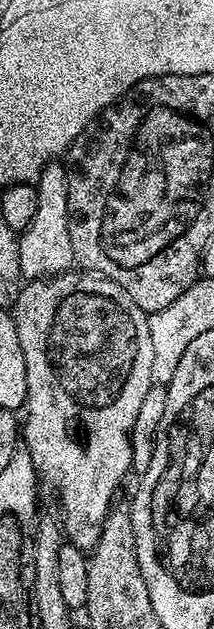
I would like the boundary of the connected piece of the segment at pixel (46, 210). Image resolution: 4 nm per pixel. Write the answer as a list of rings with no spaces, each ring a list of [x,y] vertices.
[[[51,162],[38,175],[36,181],[38,205],[32,222],[18,237],[20,246],[21,279],[47,281],[51,276],[61,276],[75,267],[72,254],[72,238],[68,238],[68,194],[66,190],[66,165]]]

